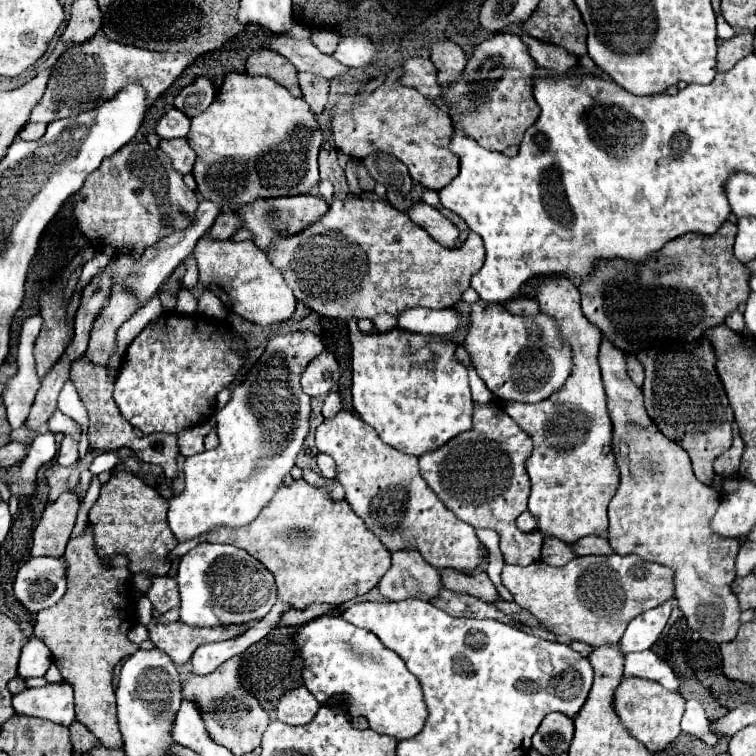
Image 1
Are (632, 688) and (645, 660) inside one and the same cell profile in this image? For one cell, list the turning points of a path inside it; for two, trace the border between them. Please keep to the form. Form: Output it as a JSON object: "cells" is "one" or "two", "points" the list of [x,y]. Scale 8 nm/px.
{"cells":"two","points":[[624,678],[639,677],[639,679],[651,679],[652,681],[657,681],[658,683],[661,683],[666,689],[669,689],[674,693],[681,694]]}

